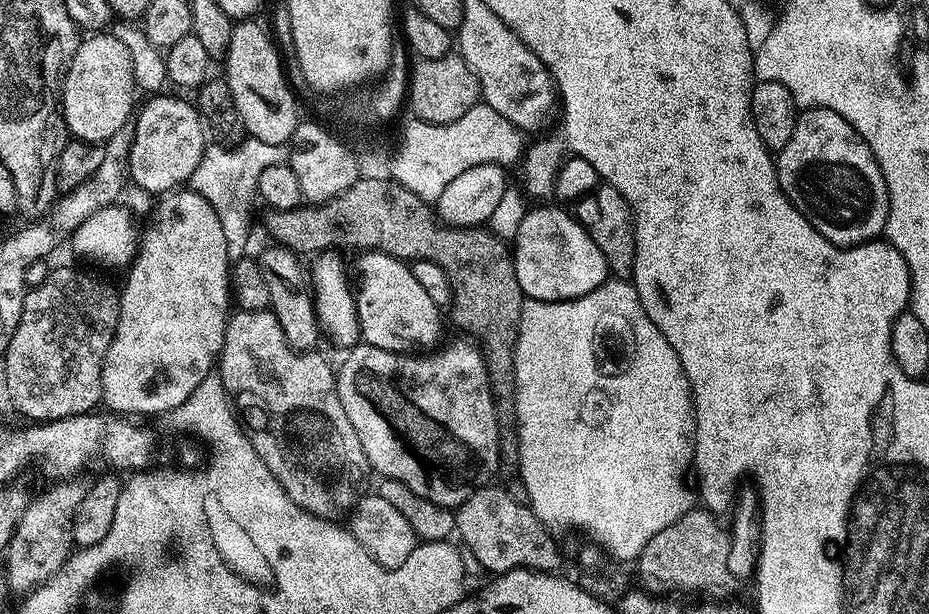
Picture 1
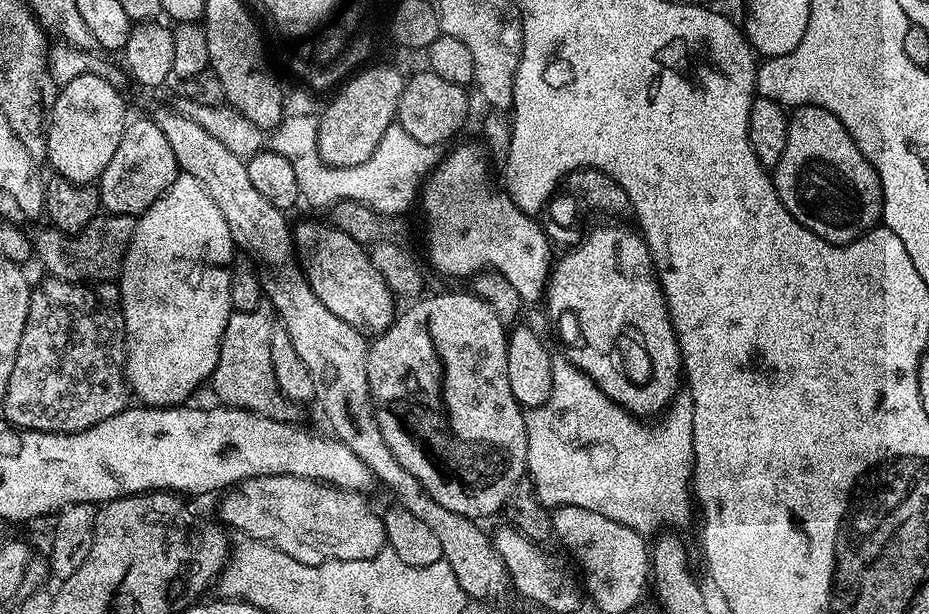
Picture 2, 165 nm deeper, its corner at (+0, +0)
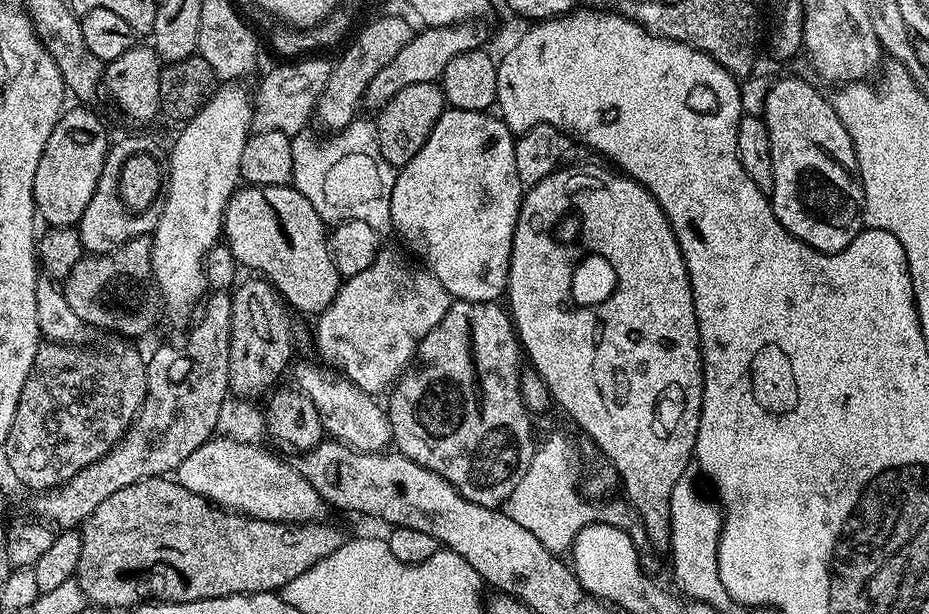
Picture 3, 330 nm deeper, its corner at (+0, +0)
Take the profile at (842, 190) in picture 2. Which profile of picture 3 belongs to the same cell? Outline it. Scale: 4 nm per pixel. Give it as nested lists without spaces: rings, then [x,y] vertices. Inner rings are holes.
[[[796,76],[773,79],[766,94],[762,119],[772,143],[774,186],[770,199],[778,222],[782,222],[784,229],[794,238],[819,252],[833,253],[850,246],[852,239],[862,231],[864,191],[860,188],[850,134],[846,134],[846,126],[842,126],[831,99],[823,96],[808,80],[799,80]]]

